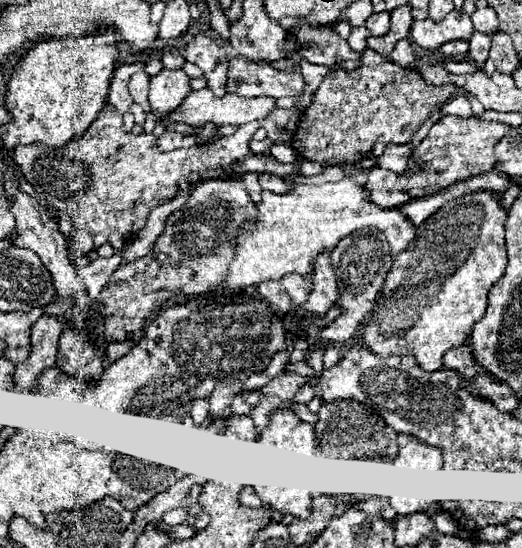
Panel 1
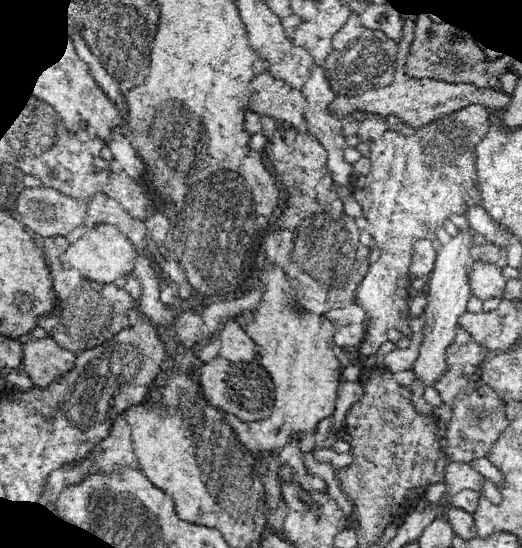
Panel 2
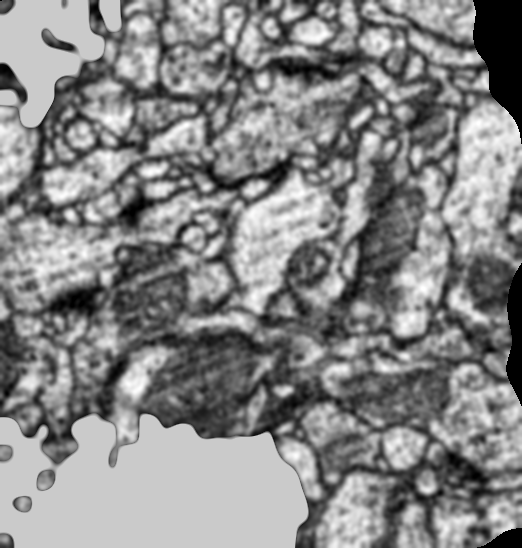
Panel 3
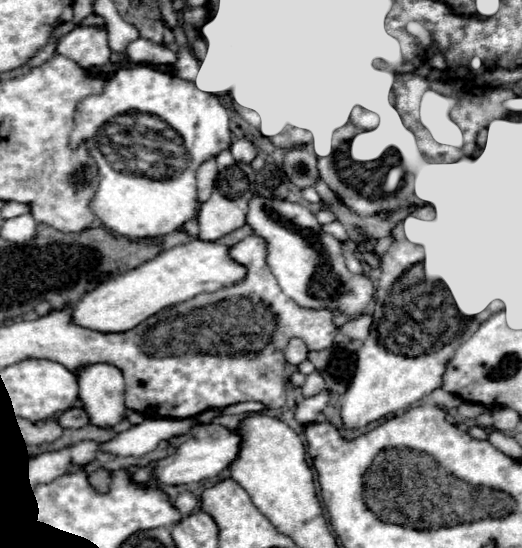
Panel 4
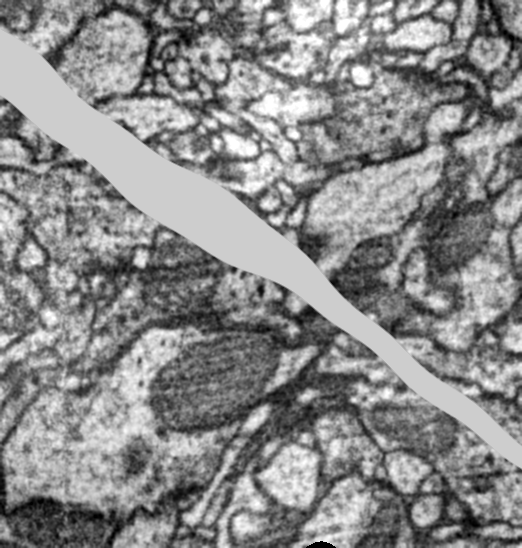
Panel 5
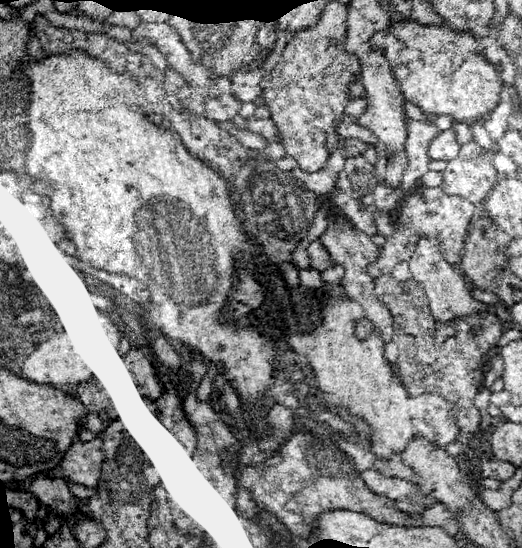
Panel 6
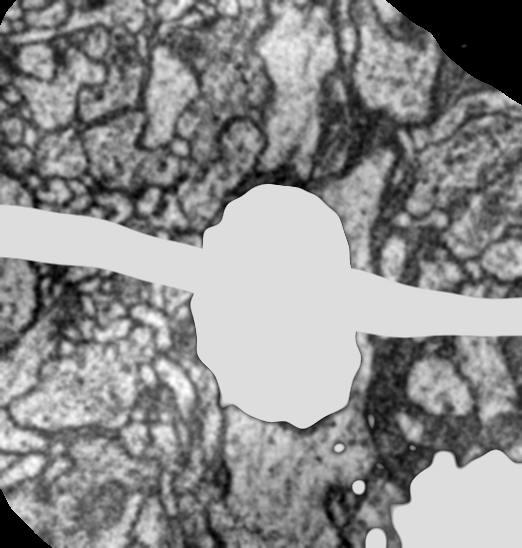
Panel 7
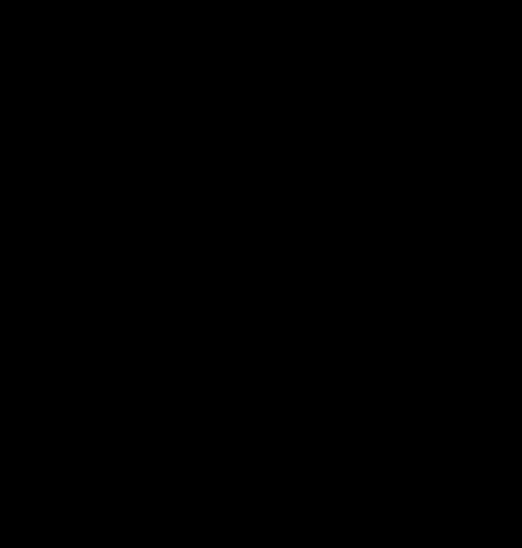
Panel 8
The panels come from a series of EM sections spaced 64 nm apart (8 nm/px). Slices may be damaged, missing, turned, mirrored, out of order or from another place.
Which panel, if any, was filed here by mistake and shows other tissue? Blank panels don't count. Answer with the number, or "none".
4

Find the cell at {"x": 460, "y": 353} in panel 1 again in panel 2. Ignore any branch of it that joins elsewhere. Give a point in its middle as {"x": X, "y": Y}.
{"x": 115, "y": 450}

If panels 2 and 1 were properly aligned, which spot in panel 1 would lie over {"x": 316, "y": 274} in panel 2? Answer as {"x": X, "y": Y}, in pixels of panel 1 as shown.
{"x": 230, "y": 227}

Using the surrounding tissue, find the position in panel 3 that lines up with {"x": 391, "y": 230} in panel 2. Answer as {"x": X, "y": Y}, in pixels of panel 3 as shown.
{"x": 96, "y": 249}

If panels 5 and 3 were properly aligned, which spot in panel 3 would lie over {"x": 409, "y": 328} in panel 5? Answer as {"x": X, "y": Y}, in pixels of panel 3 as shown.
{"x": 365, "y": 322}

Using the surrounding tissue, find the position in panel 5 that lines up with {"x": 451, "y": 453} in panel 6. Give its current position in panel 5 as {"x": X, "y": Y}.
{"x": 484, "y": 112}

